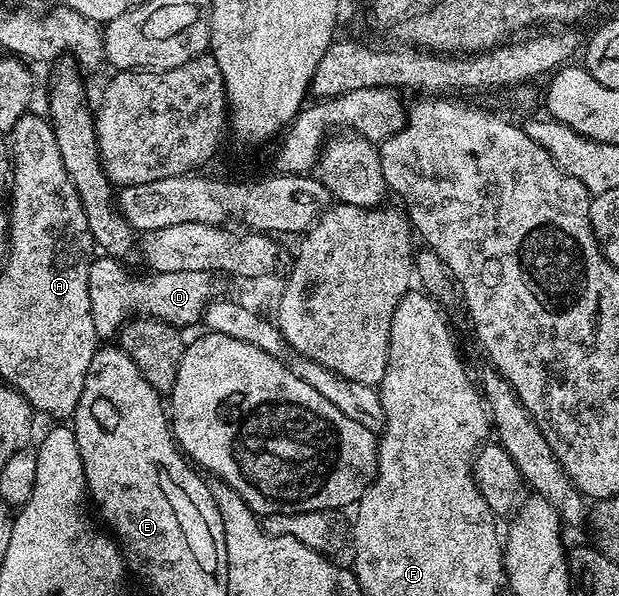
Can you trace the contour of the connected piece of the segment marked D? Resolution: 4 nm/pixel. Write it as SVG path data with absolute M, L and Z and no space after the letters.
M113 256L100 257L90 263L89 300L92 301L93 324L100 339L120 331L134 316L147 313L179 329L200 323L203 313L211 300L214 283L209 271L155 272L153 279L130 275Z

